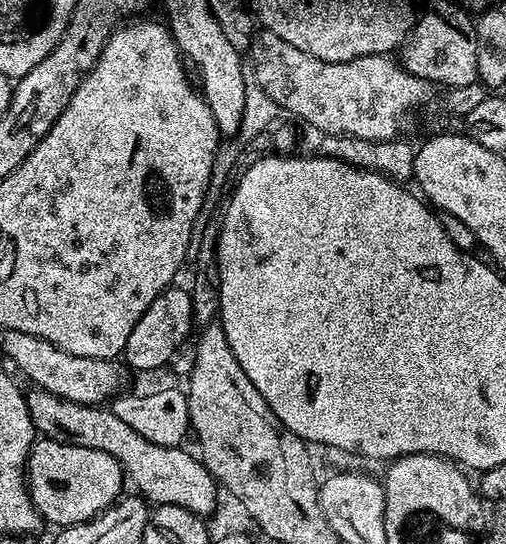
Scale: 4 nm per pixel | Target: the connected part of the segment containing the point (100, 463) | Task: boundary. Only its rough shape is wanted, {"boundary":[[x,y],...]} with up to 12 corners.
{"boundary":[[37,438],[28,492],[41,520],[85,523],[126,476],[101,449]]}

